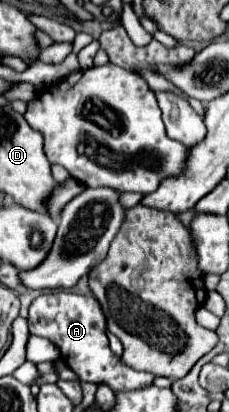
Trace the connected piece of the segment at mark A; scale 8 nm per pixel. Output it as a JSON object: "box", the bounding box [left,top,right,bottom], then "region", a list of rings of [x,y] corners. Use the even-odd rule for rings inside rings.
{"box":[28,292,154,392],"region":[[[52,292],[38,296],[30,304],[28,328],[30,334],[54,342],[62,352],[62,360],[76,372],[76,376],[82,382],[106,384],[112,388],[112,392],[130,392],[130,390],[146,388],[154,382],[154,376],[150,372],[132,370],[122,362],[120,356],[116,356],[110,350],[106,338],[104,314],[100,312],[100,304],[96,302],[94,296],[80,296],[72,292]]]}

